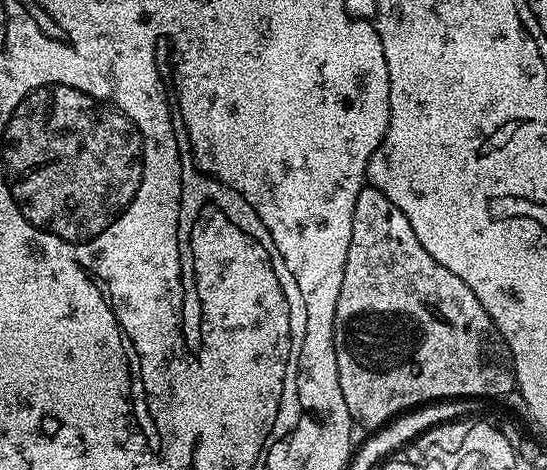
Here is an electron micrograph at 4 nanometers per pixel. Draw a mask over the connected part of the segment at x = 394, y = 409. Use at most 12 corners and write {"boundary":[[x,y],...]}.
{"boundary":[[364,186],[335,353],[356,425],[516,391],[477,294]]}

